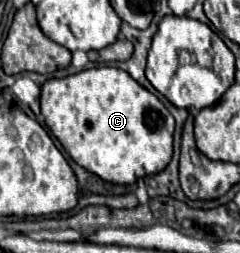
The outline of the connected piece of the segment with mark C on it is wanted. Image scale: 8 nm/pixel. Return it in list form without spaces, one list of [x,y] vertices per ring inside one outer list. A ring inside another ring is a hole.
[[[104,65],[84,69],[62,79],[48,79],[42,87],[40,107],[44,107],[44,123],[62,143],[66,153],[80,167],[96,173],[104,181],[132,185],[136,183],[136,179],[158,173],[170,163],[174,117],[154,93],[144,89],[138,81],[132,81],[132,77],[124,73],[124,69]]]

